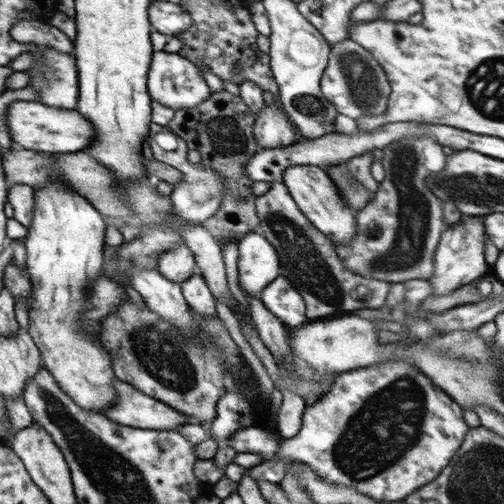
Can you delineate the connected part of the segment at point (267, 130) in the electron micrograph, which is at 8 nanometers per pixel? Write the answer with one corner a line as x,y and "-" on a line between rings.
278,102
274,105
267,105
261,110
261,113
256,116
253,126
253,135
258,145
258,151
264,151
264,148
278,148
288,145
293,145
296,142
301,142
301,139
296,138
296,133
292,129
290,121
284,113
277,107

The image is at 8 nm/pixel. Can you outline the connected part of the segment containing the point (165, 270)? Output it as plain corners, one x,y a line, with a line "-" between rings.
177,244
171,250
161,254
157,271
164,278
184,285
192,275
199,274
194,255
186,244

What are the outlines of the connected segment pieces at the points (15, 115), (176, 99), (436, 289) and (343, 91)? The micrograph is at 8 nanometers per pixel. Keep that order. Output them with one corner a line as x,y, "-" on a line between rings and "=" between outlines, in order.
17,100
8,104
6,116
14,147
54,155
84,151
90,142
94,142
92,138
96,128
77,109
54,108
38,101
=
167,51
154,52
149,72
149,89
156,102
176,111
181,108
192,110
193,107
206,102
212,94
198,65
178,53
=
463,215
456,224
446,226
433,256
433,273
427,280
432,286
431,296
446,296
473,280
492,274
486,262
485,242
488,241
482,216
=
348,38
330,46
328,64
321,76
322,94
336,110
357,121
364,116
382,116
391,93
390,83
382,65
363,46

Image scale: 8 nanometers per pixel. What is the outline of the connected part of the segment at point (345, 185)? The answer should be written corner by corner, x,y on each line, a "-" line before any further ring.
348,162
325,166
324,170
327,172
331,182
337,186
347,207
350,207
353,211
358,210
360,212
373,199
374,193
370,193
348,171

